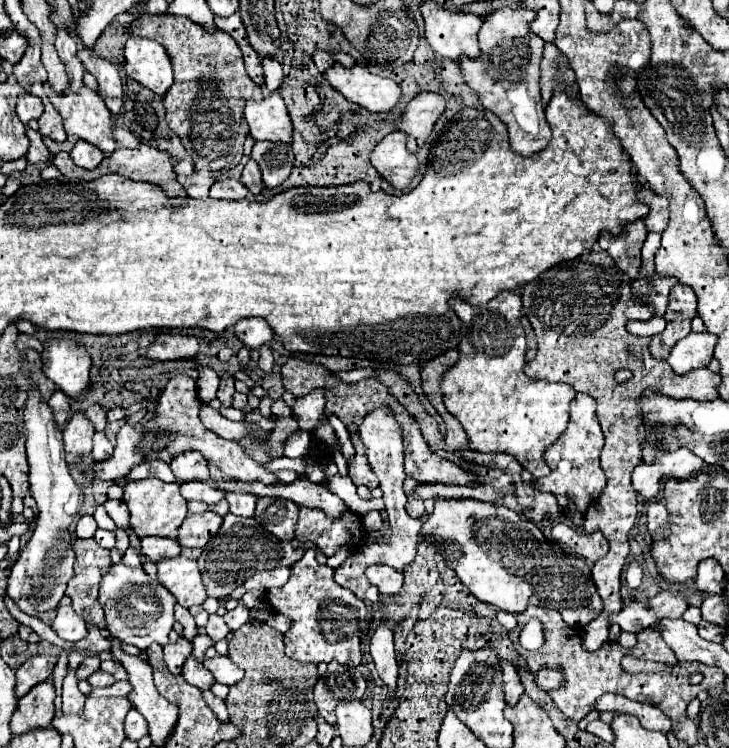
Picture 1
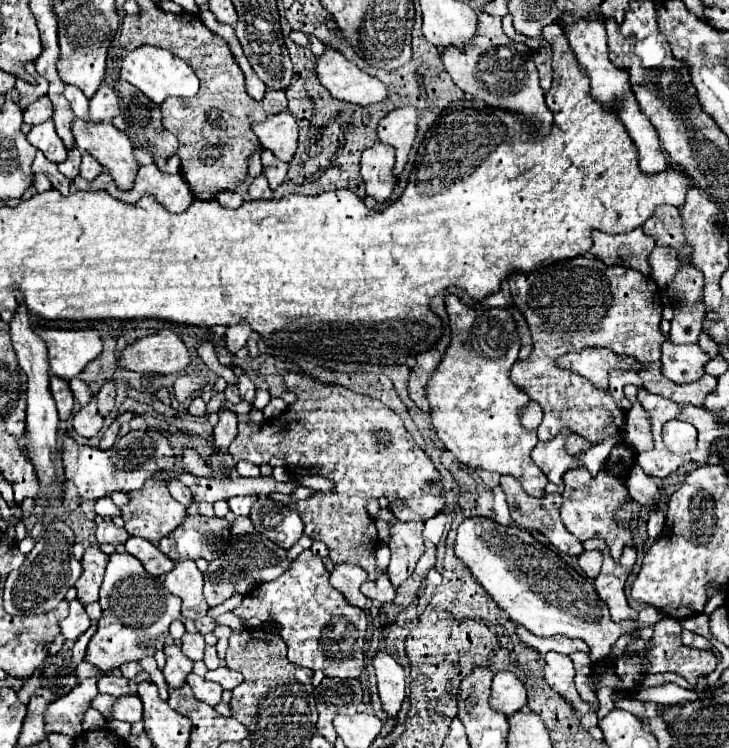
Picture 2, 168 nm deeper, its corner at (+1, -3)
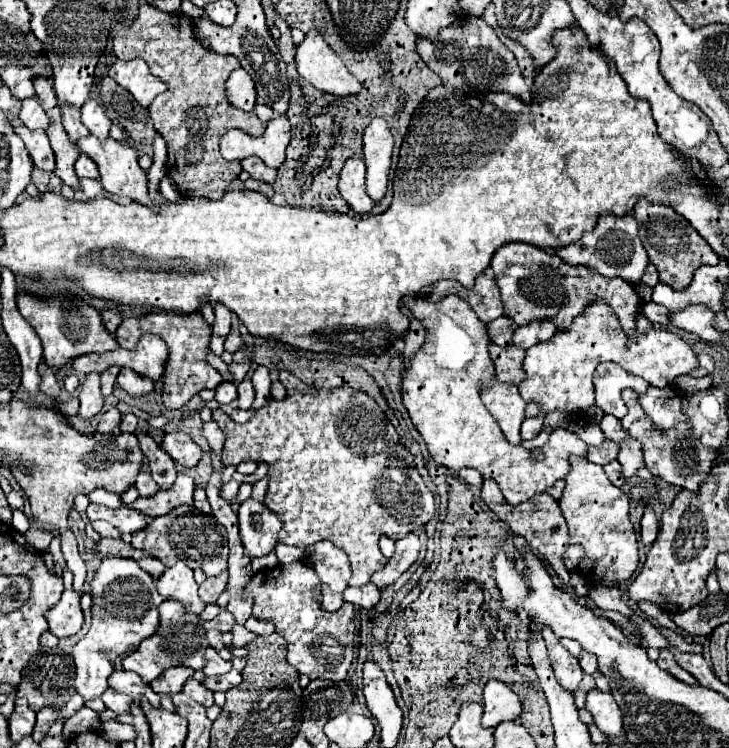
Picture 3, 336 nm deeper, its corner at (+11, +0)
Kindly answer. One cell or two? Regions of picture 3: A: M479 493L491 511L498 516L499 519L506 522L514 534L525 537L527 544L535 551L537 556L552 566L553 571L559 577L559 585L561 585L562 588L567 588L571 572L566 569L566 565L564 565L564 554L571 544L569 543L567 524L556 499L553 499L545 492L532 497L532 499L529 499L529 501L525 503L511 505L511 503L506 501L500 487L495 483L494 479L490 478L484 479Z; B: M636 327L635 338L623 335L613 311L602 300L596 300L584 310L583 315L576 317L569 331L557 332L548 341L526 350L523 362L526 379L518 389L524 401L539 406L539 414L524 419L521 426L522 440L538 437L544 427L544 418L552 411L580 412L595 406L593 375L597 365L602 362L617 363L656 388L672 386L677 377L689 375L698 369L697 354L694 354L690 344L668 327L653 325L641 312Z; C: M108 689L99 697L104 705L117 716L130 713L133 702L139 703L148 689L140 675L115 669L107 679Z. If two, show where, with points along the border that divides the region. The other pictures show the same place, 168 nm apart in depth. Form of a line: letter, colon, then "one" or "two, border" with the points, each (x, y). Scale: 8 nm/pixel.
A: one
B: one
C: two, border (109, 687), (126, 694), (133, 701)

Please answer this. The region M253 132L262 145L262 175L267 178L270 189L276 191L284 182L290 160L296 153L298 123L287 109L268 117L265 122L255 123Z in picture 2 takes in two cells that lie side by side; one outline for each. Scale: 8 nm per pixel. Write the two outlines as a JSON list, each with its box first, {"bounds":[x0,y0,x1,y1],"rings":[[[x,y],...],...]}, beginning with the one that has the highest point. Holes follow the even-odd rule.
[{"bounds":[253,109,299,163],"rings":[[[288,109],[268,117],[265,122],[255,123],[253,132],[262,149],[270,150],[278,160],[290,163],[298,145],[299,127]]]},{"bounds":[262,149,289,191],"rings":[[[262,149],[262,175],[267,178],[270,189],[276,191],[284,182],[288,173],[289,163],[278,160],[270,150]]]}]

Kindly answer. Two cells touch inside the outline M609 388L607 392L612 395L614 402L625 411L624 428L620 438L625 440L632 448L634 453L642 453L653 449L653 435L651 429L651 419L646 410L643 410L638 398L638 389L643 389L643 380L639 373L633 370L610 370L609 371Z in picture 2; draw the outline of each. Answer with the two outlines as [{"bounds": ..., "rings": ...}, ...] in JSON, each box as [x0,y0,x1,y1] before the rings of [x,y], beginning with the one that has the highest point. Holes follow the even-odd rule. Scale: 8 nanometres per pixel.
[{"bounds":[607,370,643,412],"rings":[[[610,370],[609,383],[607,392],[612,395],[618,408],[625,412],[630,411],[631,403],[624,394],[624,387],[634,385],[638,389],[643,389],[643,380],[639,373],[633,372],[633,370]]]},{"bounds":[620,385,654,454],"rings":[[[626,385],[624,394],[631,403],[631,409],[625,413],[625,424],[620,438],[625,440],[636,454],[650,451],[654,445],[651,419],[637,398],[638,388]]]}]

